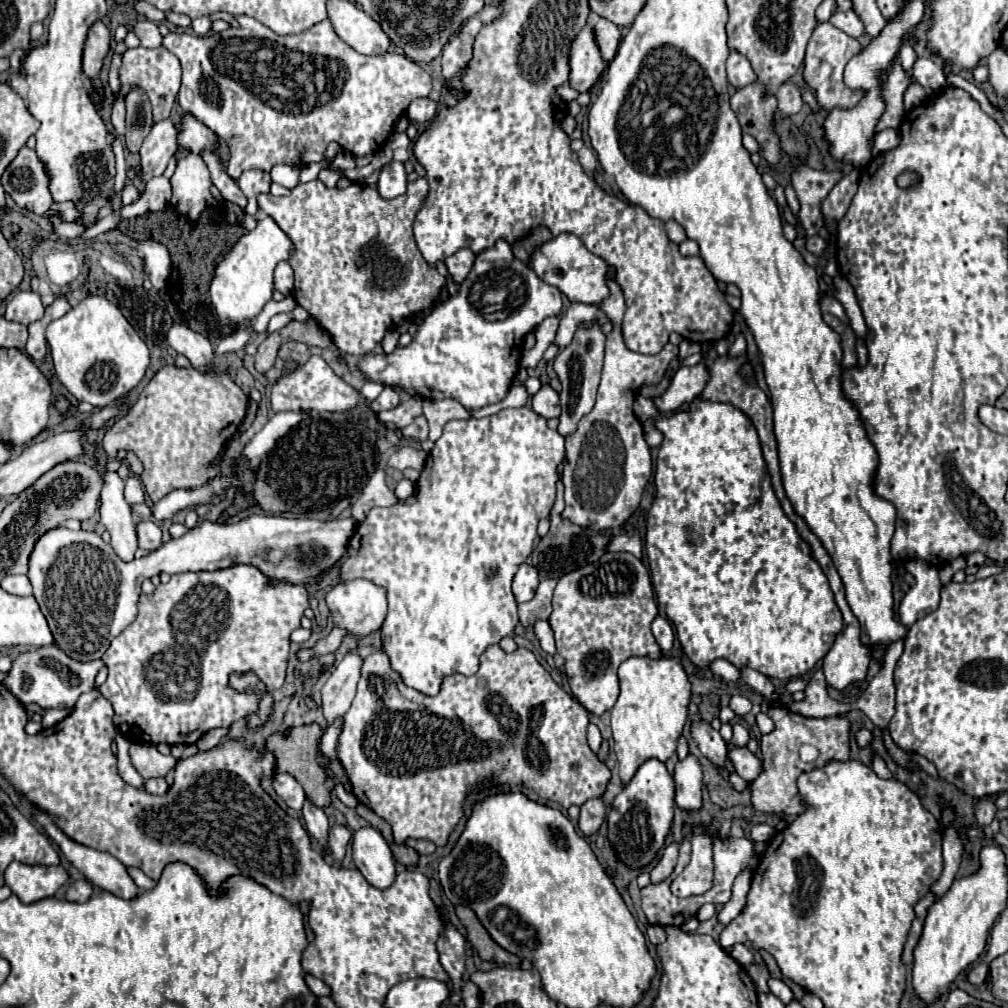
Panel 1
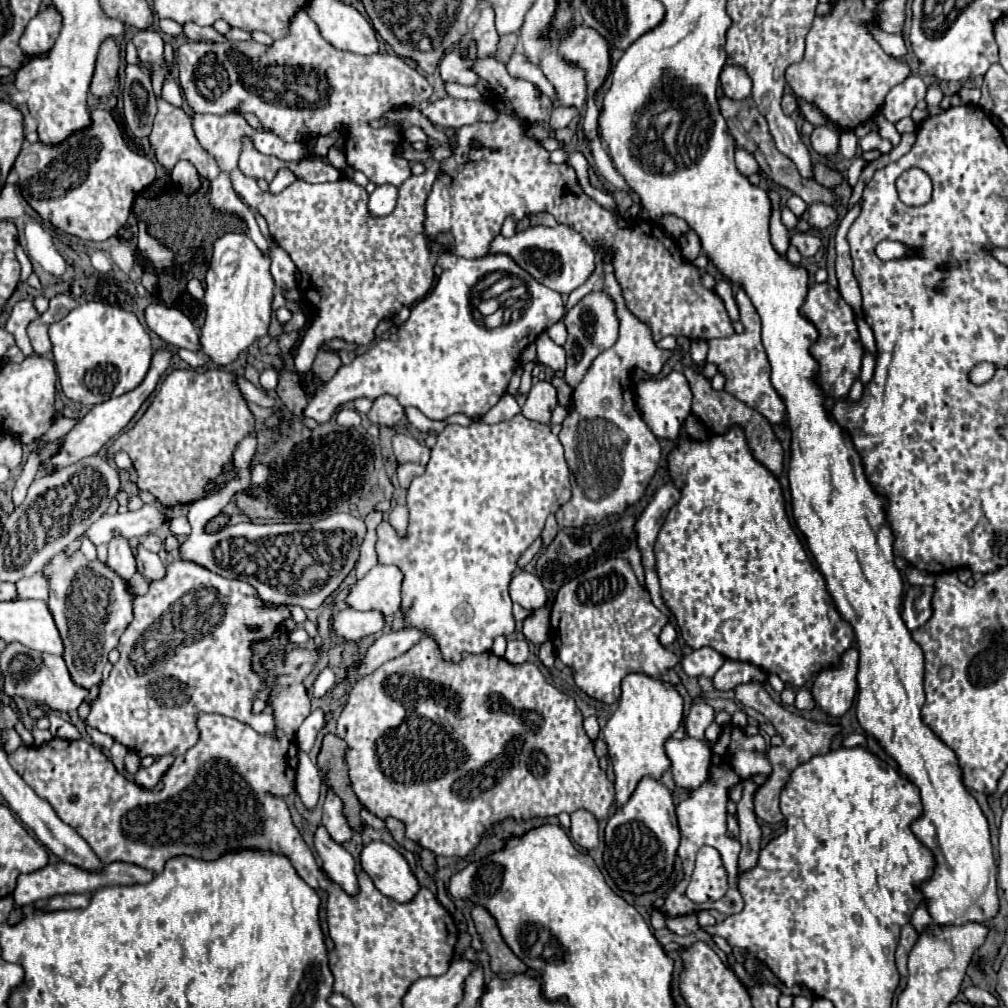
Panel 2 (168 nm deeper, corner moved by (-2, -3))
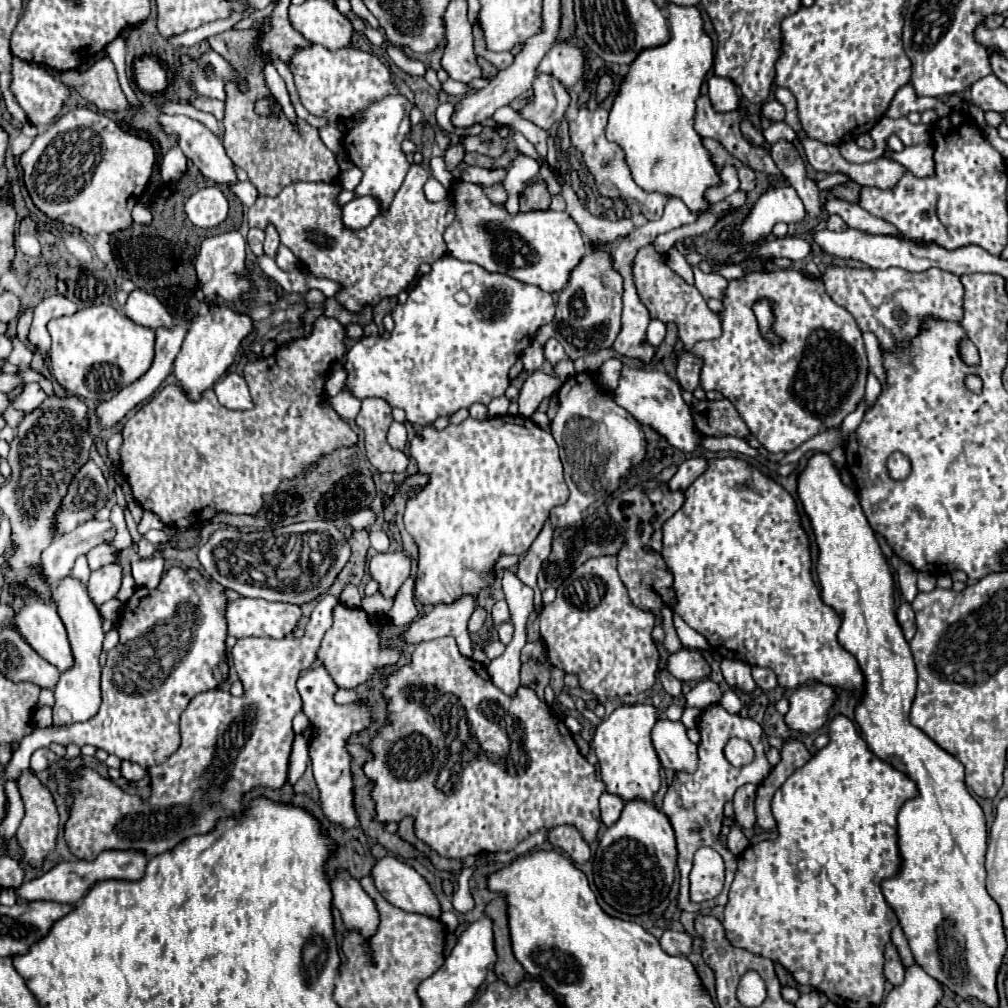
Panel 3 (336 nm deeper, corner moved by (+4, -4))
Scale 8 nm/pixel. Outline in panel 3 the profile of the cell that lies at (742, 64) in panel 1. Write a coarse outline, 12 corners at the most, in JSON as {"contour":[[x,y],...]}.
{"contour":[[713,76],[709,100],[717,112],[739,108],[737,86]]}

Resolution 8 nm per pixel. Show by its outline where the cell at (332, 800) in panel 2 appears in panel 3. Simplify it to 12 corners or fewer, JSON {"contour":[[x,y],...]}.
{"contour":[[323,666],[297,680],[317,736],[309,758],[323,812],[359,824],[347,742],[373,724],[371,706],[335,704]]}

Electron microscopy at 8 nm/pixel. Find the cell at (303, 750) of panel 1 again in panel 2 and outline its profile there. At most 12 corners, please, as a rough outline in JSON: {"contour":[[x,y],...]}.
{"contour":[[323,737],[317,765],[325,785],[343,801],[343,815],[361,831],[361,803],[343,761],[345,743]]}

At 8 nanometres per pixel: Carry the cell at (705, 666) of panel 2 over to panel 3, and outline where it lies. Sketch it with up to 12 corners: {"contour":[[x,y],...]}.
{"contour":[[617,556],[543,606],[549,662],[599,698],[655,684],[655,616]]}

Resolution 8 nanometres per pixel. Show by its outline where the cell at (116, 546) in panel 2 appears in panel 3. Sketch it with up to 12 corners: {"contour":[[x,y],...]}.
{"contour":[[121,566],[91,572],[89,596],[97,606],[115,598]]}

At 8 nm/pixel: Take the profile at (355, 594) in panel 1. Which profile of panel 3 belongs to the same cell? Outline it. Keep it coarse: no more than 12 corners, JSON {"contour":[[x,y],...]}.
{"contour":[[405,550],[371,558],[369,574],[379,590],[393,598],[409,578]]}

